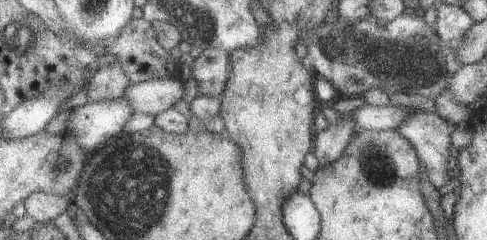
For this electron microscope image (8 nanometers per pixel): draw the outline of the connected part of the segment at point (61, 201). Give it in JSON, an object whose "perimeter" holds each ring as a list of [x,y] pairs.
{"perimeter":[[[35,192],[24,202],[26,215],[36,224],[40,224],[42,221],[52,221],[57,216],[61,216],[67,210],[68,204],[67,196],[51,195],[45,192]]]}

